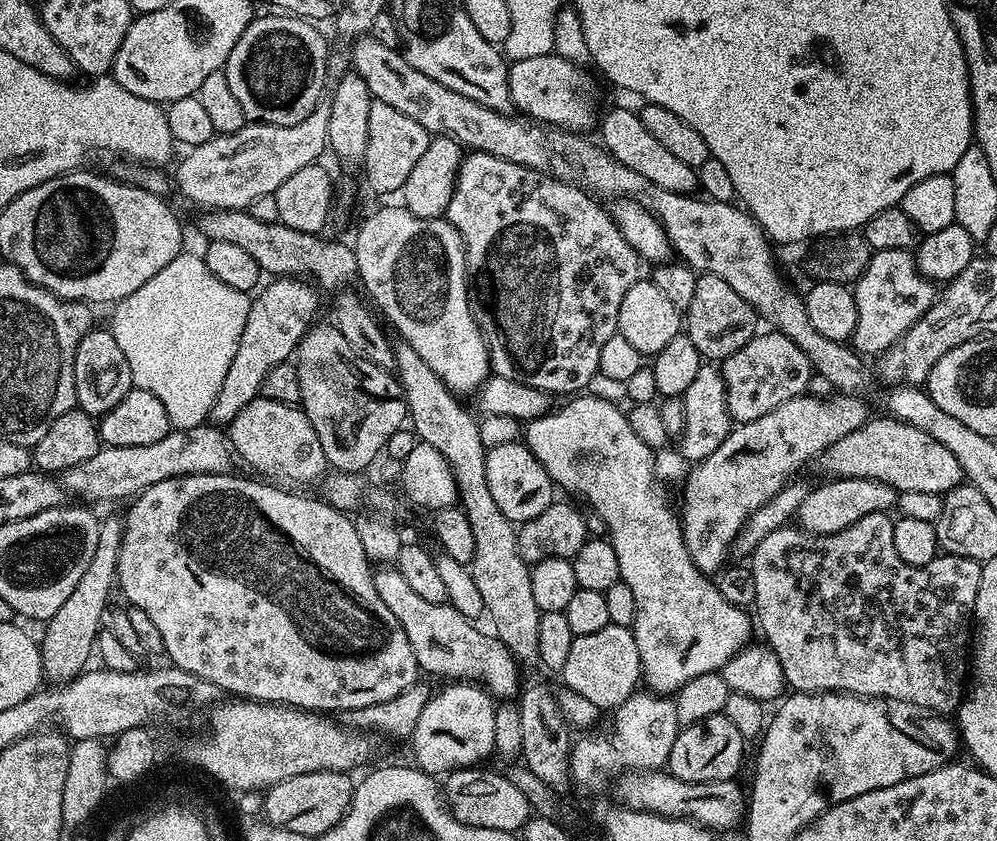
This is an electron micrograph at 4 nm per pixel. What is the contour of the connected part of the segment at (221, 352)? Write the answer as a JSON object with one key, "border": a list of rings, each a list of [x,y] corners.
{"border":[[[153,282],[142,286],[137,292],[125,298],[125,300],[119,301],[111,309],[111,312],[113,312],[110,331],[114,342],[118,342],[122,354],[126,354],[126,362],[130,366],[133,385],[146,390],[150,394],[154,394],[154,398],[158,398],[158,402],[162,402],[162,406],[166,406],[168,423],[173,429],[197,428],[199,424],[203,424],[208,420],[208,411],[214,406],[214,398],[218,398],[218,390],[222,390],[222,382],[226,378],[226,370],[230,370],[230,362],[234,362],[234,350],[238,350],[238,338],[242,338],[242,326],[246,326],[246,314],[248,313],[250,300],[244,294],[224,294],[228,296],[220,296],[220,292],[222,293],[221,285],[215,282],[207,282],[208,284],[160,283]]]}

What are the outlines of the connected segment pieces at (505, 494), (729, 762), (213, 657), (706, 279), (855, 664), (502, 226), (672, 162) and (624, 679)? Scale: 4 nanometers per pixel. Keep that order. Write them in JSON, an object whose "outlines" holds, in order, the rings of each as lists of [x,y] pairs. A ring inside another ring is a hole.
{"outlines":[[[[515,440],[506,442],[506,446],[494,446],[487,449],[484,457],[486,462],[486,486],[490,490],[490,495],[494,497],[494,503],[498,505],[498,510],[506,514],[506,518],[514,525],[530,522],[530,518],[538,518],[542,510],[546,510],[554,503],[554,485],[550,474],[538,458],[528,449],[528,445]]],[[[723,714],[702,718],[702,722],[683,725],[680,733],[674,738],[674,746],[670,750],[670,758],[666,765],[682,782],[691,784],[713,784],[719,780],[733,779],[744,760],[746,741],[738,729]]],[[[203,472],[193,476],[175,476],[166,482],[150,486],[127,505],[128,516],[123,517],[124,533],[120,539],[116,567],[118,588],[119,591],[124,591],[125,598],[129,600],[127,603],[143,610],[153,620],[155,628],[162,633],[164,656],[172,659],[169,661],[175,667],[218,686],[221,693],[233,692],[236,695],[233,697],[243,698],[248,702],[283,704],[321,714],[347,714],[356,708],[390,702],[390,698],[398,698],[402,690],[417,683],[418,669],[414,650],[410,650],[410,638],[406,638],[406,630],[398,626],[398,618],[390,614],[386,602],[378,598],[378,590],[374,590],[374,568],[362,548],[353,517],[332,507],[323,499],[311,500],[308,496],[295,496],[292,493],[295,491],[285,490],[263,479],[232,475]]],[[[705,272],[697,275],[694,282],[694,298],[682,316],[682,328],[694,342],[701,358],[708,362],[722,362],[730,354],[742,350],[746,342],[757,335],[758,317],[756,311],[748,305],[746,298],[736,293],[718,274]]],[[[875,512],[866,514],[866,518],[858,518],[854,526],[846,526],[846,530],[829,536],[805,534],[796,526],[785,526],[767,534],[750,557],[756,599],[754,620],[759,635],[761,632],[768,647],[778,654],[778,662],[782,662],[782,674],[789,689],[798,692],[855,692],[857,696],[902,700],[932,714],[948,712],[952,707],[953,711],[961,703],[966,688],[966,669],[970,664],[970,625],[976,611],[981,561],[940,554],[924,569],[912,568],[904,564],[902,558],[898,558],[898,550],[894,550],[893,523],[891,515]]],[[[477,152],[471,158],[473,160],[461,159],[460,173],[456,176],[456,184],[452,188],[446,218],[458,230],[464,243],[468,301],[472,317],[476,319],[476,325],[480,327],[480,333],[484,335],[484,341],[488,347],[491,371],[502,378],[514,378],[514,382],[534,386],[549,394],[579,393],[587,389],[591,376],[600,371],[598,357],[602,354],[602,345],[606,342],[606,338],[617,335],[618,306],[622,306],[622,298],[626,298],[626,290],[630,290],[630,286],[634,286],[641,275],[642,261],[630,244],[622,238],[611,215],[605,209],[604,212],[600,209],[601,201],[593,198],[585,189],[567,180],[550,176],[547,172],[522,166],[518,162],[506,162],[506,158],[498,158],[494,154]]],[[[614,108],[608,111],[598,124],[599,139],[608,155],[613,156],[622,166],[634,170],[634,174],[642,174],[654,186],[662,186],[662,190],[670,190],[679,196],[691,196],[697,191],[698,181],[696,169],[686,166],[686,162],[674,158],[670,150],[665,150],[655,138],[642,126],[639,115],[632,109]]],[[[608,624],[595,634],[576,636],[574,642],[570,642],[570,654],[566,657],[562,679],[565,689],[582,695],[599,710],[614,710],[626,702],[626,698],[637,692],[642,680],[638,642],[634,642],[631,628]]]]}

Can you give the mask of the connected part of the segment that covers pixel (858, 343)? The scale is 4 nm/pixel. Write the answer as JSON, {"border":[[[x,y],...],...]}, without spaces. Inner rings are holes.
{"border":[[[902,250],[873,251],[865,266],[864,273],[854,284],[854,295],[858,306],[858,322],[850,341],[857,353],[885,352],[936,299],[938,292],[933,281],[921,278],[914,271],[912,252]]]}

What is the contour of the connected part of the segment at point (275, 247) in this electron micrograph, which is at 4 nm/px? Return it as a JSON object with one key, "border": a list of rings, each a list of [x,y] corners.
{"border":[[[214,209],[200,214],[200,232],[205,241],[234,242],[234,246],[242,246],[258,262],[261,273],[269,277],[307,278],[317,289],[329,294],[335,293],[343,280],[357,279],[355,251],[340,240],[323,240],[325,237],[315,232],[290,230],[290,226],[279,222],[259,221],[248,210]]]}

